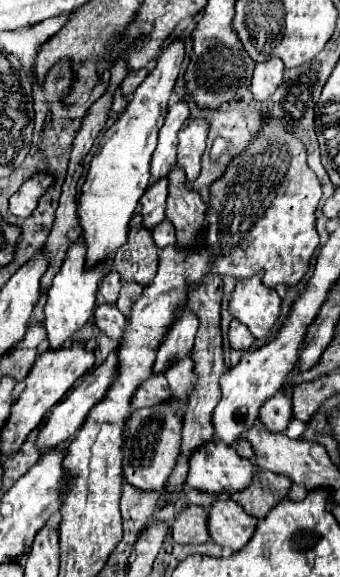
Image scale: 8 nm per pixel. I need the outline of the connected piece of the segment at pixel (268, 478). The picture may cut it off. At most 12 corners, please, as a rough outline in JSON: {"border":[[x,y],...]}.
{"border":[[258,470],[250,486],[232,494],[262,520],[288,496],[288,476]]}

